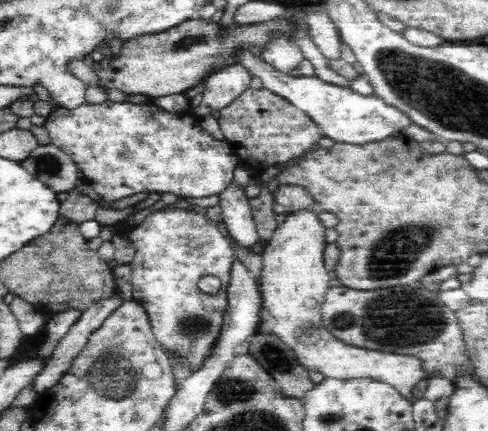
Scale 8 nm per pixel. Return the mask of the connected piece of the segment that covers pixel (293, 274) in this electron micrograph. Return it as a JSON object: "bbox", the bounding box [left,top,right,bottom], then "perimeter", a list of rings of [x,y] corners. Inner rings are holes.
{"bbox":[258,212,423,398],"perimeter":[[[301,212],[289,215],[283,224],[278,225],[271,242],[265,244],[258,284],[262,309],[275,322],[270,334],[293,353],[295,362],[309,374],[323,374],[327,380],[374,378],[390,384],[409,398],[414,384],[423,379],[417,358],[353,346],[325,327],[321,308],[330,288],[331,275],[324,267],[323,251],[328,244],[324,230],[316,213]]]}

